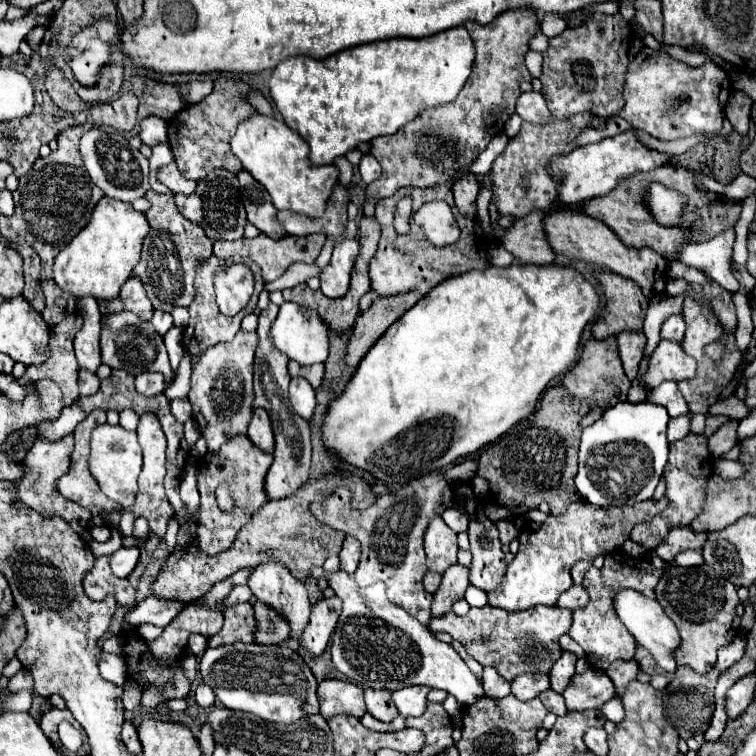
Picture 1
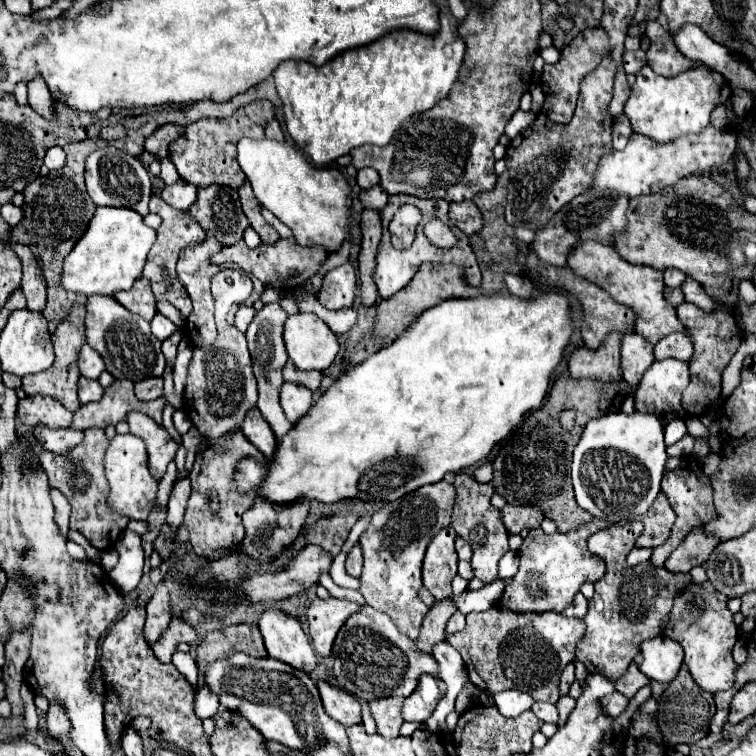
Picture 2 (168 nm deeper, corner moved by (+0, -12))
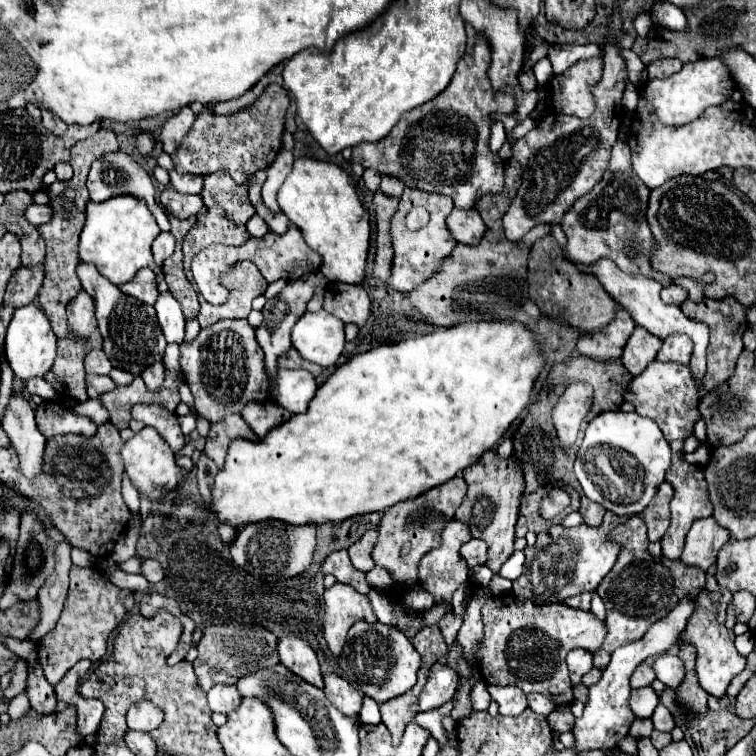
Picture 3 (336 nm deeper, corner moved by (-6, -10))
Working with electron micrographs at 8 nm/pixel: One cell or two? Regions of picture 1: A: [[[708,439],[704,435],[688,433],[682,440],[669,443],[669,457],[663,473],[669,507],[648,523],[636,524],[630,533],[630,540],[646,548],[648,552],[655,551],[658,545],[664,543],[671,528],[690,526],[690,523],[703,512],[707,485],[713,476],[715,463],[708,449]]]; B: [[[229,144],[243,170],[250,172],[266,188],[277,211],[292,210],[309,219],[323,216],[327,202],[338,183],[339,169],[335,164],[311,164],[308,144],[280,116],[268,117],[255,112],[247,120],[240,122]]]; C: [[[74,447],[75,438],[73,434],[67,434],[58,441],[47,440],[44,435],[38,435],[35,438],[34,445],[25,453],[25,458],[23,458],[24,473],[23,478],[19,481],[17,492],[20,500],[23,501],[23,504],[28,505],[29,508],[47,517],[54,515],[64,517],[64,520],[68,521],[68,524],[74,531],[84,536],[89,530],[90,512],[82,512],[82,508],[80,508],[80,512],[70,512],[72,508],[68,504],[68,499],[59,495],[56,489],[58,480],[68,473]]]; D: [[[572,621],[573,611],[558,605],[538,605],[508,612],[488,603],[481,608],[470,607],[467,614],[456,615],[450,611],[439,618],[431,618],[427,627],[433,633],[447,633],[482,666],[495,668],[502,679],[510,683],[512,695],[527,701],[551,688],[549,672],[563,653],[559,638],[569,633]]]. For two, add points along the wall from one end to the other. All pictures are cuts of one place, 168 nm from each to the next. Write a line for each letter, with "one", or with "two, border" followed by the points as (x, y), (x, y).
A: one
B: one
C: one
D: two, border (548, 675), (538, 672), (522, 673), (511, 683)

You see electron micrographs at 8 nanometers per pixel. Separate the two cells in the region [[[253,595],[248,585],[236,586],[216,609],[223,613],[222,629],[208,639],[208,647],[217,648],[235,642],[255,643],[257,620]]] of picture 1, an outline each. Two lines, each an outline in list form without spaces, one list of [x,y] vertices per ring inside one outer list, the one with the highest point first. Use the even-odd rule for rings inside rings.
[[[239,585],[231,590],[228,596],[224,597],[224,600],[222,600],[220,605],[217,605],[216,609],[221,613],[227,613],[228,608],[233,605],[252,602],[253,600],[251,588],[248,585]]]
[[[252,602],[235,604],[223,613],[222,629],[208,639],[208,647],[217,648],[235,642],[255,643],[257,620]]]

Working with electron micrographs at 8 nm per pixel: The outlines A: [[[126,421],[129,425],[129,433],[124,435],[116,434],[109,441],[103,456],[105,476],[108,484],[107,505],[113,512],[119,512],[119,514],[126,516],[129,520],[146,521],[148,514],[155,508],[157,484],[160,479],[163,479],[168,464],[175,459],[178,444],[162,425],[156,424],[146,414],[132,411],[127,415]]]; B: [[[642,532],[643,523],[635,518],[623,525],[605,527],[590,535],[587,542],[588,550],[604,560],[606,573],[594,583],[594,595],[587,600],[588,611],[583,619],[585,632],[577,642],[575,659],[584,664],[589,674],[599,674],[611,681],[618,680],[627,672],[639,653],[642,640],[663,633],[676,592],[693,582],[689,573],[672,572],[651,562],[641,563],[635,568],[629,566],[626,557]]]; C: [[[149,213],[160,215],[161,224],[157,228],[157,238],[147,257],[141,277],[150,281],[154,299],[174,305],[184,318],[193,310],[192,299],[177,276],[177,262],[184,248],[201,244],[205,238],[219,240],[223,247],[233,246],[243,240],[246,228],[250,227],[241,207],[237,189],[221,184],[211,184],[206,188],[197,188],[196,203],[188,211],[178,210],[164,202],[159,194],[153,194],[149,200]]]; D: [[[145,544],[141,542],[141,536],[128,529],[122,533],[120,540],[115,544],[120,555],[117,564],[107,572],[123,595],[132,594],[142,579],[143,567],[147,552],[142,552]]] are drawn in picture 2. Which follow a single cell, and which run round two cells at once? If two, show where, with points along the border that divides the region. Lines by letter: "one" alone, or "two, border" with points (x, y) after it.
A: two, border (128, 433), (136, 435), (143, 441), (148, 471), (158, 481)
B: one
C: two, border (187, 211), (198, 224), (207, 236)
D: one

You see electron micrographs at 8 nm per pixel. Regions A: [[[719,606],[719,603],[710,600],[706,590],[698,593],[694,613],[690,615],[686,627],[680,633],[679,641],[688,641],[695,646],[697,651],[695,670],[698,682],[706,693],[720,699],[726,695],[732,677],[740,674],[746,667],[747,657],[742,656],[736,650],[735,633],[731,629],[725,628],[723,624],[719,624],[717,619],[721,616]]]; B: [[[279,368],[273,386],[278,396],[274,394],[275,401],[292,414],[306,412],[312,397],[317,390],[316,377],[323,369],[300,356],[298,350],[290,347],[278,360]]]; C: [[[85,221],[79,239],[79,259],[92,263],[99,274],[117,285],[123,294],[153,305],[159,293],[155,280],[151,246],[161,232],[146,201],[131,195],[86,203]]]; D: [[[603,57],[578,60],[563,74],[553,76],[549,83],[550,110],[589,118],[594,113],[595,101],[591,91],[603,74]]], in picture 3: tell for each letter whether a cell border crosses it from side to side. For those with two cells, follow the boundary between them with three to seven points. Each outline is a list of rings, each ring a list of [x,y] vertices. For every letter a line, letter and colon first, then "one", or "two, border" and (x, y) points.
A: one
B: two, border (279, 369), (302, 368), (308, 370), (315, 377)
C: two, border (152, 269), (148, 266), (142, 267), (119, 287)
D: one

